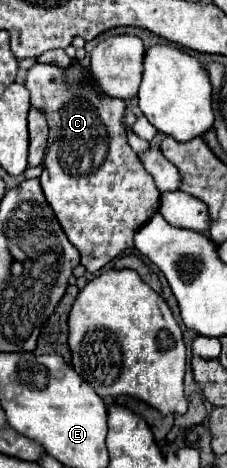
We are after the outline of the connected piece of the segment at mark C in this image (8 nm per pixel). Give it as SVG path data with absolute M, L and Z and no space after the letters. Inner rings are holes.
M36 62L28 72L26 88L30 90L32 106L44 112L50 124L48 148L42 160L44 172L40 176L42 192L68 240L78 248L82 266L86 266L88 272L98 272L120 252L134 246L132 238L136 230L160 208L160 192L154 184L154 178L146 172L138 154L128 144L128 132L124 124L126 104L120 98L102 94L94 84L88 84L88 80L80 80L80 84L68 84L62 66L54 64Z

